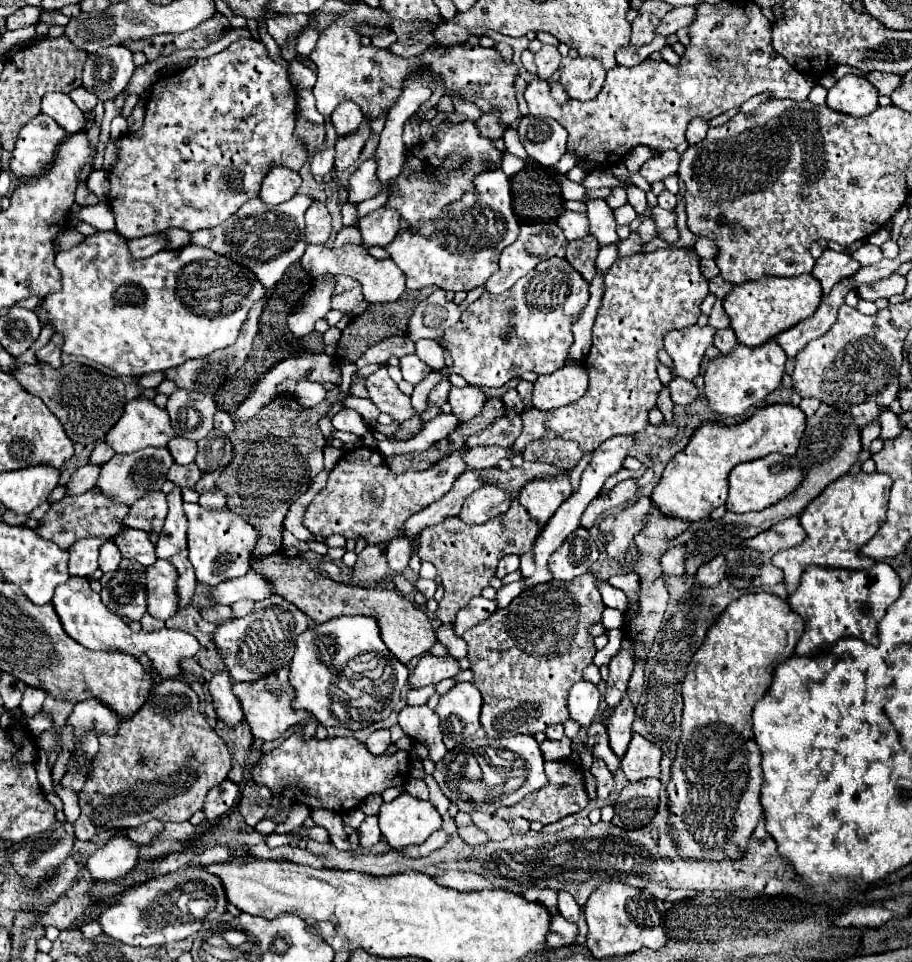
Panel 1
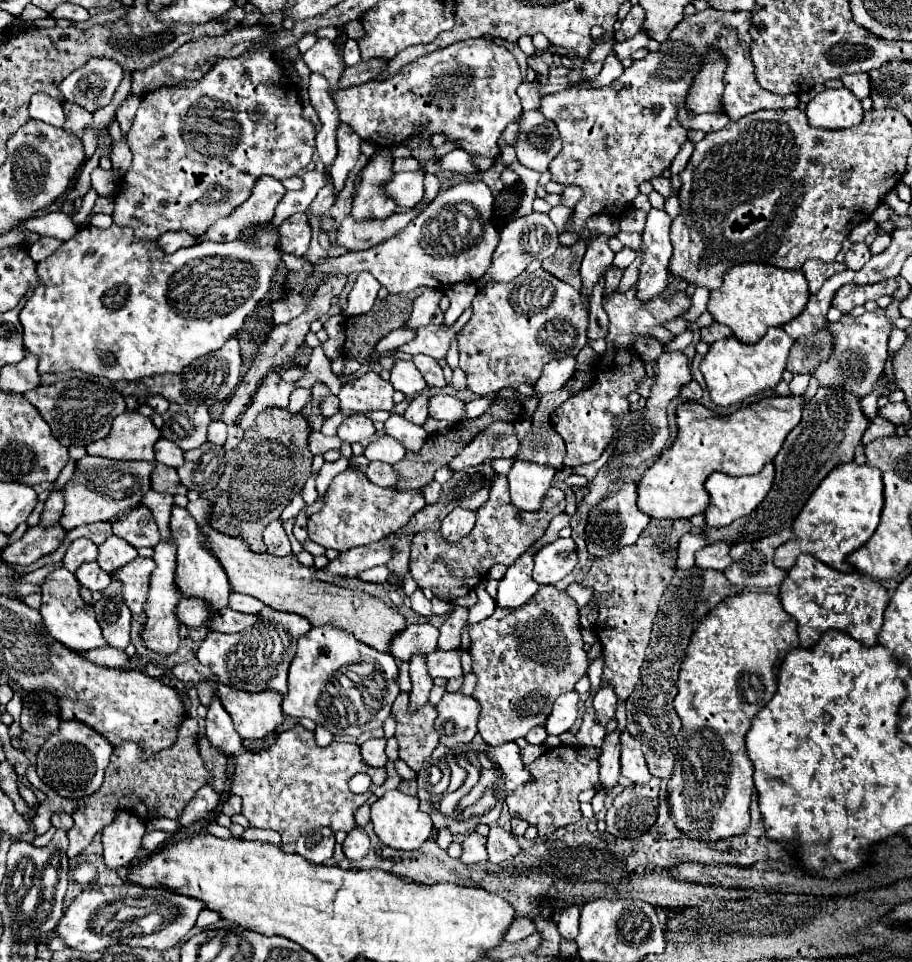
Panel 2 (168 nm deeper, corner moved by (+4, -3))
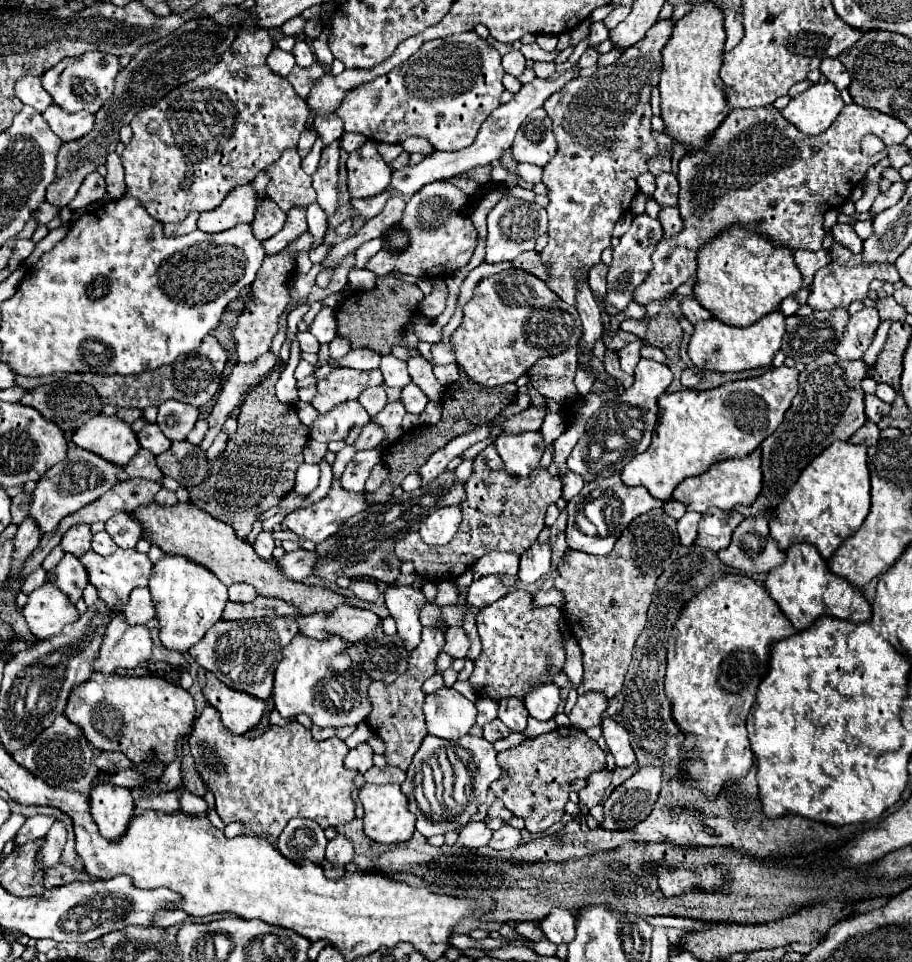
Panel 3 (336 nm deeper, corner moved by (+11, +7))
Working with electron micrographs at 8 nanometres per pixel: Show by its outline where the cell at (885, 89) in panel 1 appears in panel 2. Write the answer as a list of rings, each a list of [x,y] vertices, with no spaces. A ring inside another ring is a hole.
[[[862,73],[862,75],[842,75],[842,83],[858,99],[870,97],[870,79],[868,79],[868,73]]]

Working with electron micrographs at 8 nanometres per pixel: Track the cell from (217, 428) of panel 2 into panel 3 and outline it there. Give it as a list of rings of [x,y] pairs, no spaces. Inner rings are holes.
[[[199,419],[197,425],[193,427],[193,431],[189,433],[189,437],[187,437],[185,441],[189,441],[191,445],[199,445],[201,439],[205,437],[205,433],[207,433],[207,421],[205,421],[205,419]]]

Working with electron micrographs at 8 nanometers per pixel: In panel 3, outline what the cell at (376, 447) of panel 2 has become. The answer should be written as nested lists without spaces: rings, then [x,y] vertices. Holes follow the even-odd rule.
[[[345,445],[345,447],[337,453],[335,463],[333,463],[333,481],[343,473],[345,465],[353,459],[353,455],[355,455],[355,453],[357,453],[357,451],[355,451],[355,447],[353,447],[353,445]]]

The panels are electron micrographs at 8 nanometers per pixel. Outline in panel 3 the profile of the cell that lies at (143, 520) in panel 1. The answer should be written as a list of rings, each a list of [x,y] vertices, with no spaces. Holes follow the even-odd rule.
[[[129,513],[113,515],[105,525],[105,531],[121,549],[133,549],[141,539],[141,525],[137,525],[137,521]]]

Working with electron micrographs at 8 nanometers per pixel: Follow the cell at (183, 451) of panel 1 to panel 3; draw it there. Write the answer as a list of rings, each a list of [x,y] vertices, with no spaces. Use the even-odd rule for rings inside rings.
[[[145,425],[137,433],[137,441],[139,441],[141,447],[149,449],[155,455],[159,455],[159,453],[163,453],[163,451],[167,451],[171,447],[171,441],[161,433],[161,429],[157,425]]]

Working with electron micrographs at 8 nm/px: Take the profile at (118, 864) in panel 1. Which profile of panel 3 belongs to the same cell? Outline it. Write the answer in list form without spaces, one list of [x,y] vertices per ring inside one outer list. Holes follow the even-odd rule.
[[[99,773],[91,785],[91,817],[105,839],[117,839],[125,833],[135,805],[129,789],[113,785],[111,775]]]

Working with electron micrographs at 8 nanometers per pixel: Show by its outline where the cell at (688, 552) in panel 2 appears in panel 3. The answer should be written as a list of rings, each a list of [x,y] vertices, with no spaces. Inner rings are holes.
[[[685,513],[679,521],[677,521],[677,533],[681,539],[681,545],[693,545],[697,539],[697,523],[699,523],[701,515],[699,513]]]

